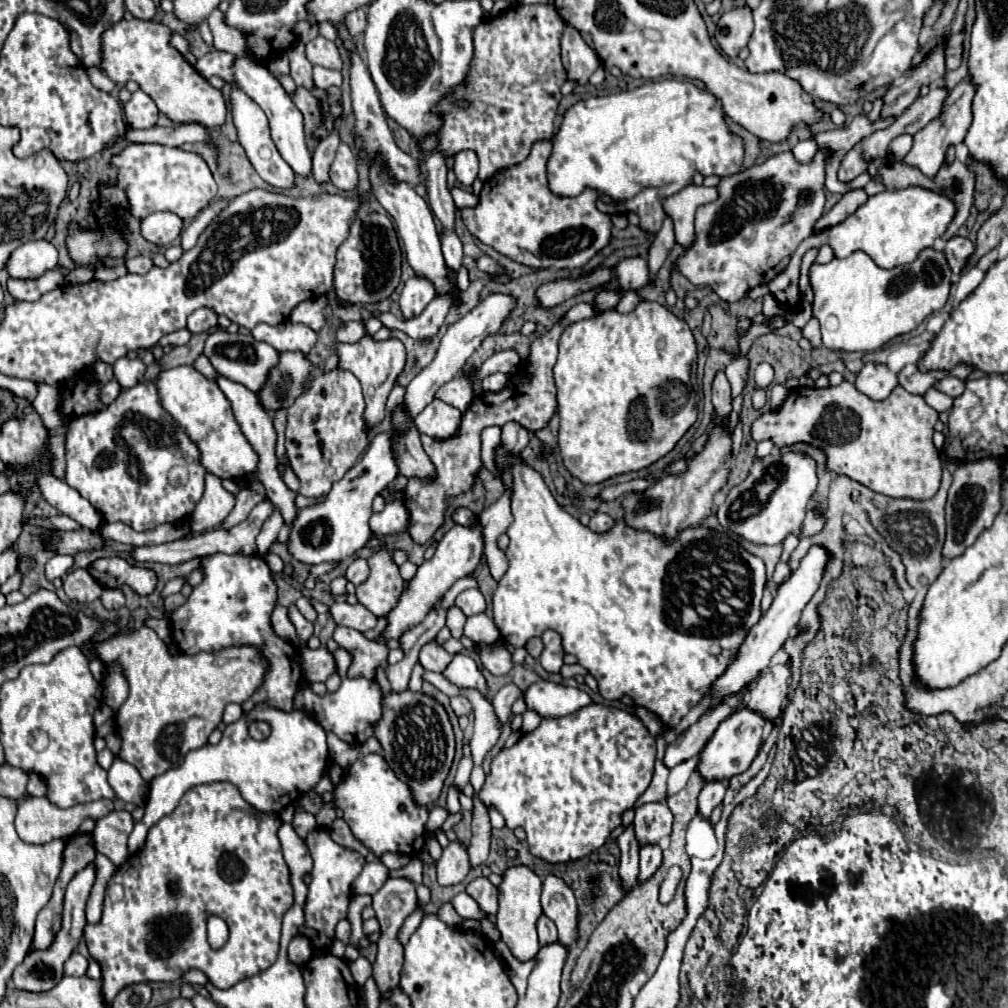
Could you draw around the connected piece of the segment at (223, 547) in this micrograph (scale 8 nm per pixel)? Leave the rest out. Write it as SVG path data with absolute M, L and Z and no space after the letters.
M262 500L244 522L236 524L230 530L212 530L212 532L204 532L204 534L194 534L194 536L186 536L174 542L166 542L160 546L142 546L142 548L134 548L132 556L138 562L162 562L162 564L180 564L184 560L192 560L196 556L212 556L216 552L224 552L224 554L242 554L242 556L258 556L258 546L256 546L256 536L264 524L264 520L272 514L272 502L270 500Z

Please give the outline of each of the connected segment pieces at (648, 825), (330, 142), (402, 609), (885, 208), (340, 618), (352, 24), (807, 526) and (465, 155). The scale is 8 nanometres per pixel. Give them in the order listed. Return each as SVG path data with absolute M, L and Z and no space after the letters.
M650 802L636 808L634 830L640 844L658 842L672 830L672 812L666 802Z
M340 120L334 122L334 130L324 140L320 140L320 144L318 144L318 148L316 148L314 156L312 156L312 160L314 160L312 174L314 174L314 180L318 184L330 182L330 166L334 162L334 154L336 154L336 148L340 144L338 126L340 126Z
M456 524L452 530L448 530L446 536L440 540L434 556L418 566L416 576L406 582L406 588L402 590L396 606L384 616L388 620L388 624L380 636L386 640L392 640L392 638L402 636L404 632L414 628L416 624L420 624L424 620L424 616L434 608L434 604L448 592L448 588L458 578L472 574L472 570L478 566L478 562L482 558L482 546L484 546L484 542L482 542L482 528L480 526L464 528L464 526Z
M908 186L904 190L884 190L876 196L870 196L868 202L862 204L844 222L808 236L808 240L804 240L796 248L788 268L784 272L780 272L780 276L776 276L768 284L768 288L770 288L772 296L776 296L776 300L784 308L796 310L798 302L800 302L798 272L800 272L800 262L802 262L802 256L806 250L828 244L828 246L832 246L834 256L840 256L840 258L844 258L856 250L862 250L880 268L896 268L902 264L910 264L912 260L916 260L916 256L924 248L930 248L932 242L944 234L944 230L948 228L948 224L952 222L954 216L956 216L956 204L944 192L932 192L932 190L920 188L920 186Z
M336 602L330 608L330 614L338 626L348 626L348 628L354 628L358 632L372 630L378 622L378 618L362 604L352 606L348 602Z
M358 8L358 10L354 10L354 12L350 12L346 16L346 28L348 28L348 32L352 36L358 36L358 34L364 32L364 28L366 28L366 14L364 14L362 8Z
M808 510L804 522L802 522L802 528L800 528L800 538L806 538L806 536L812 536L816 532L820 532L824 526L824 516L822 512L816 512L816 510Z
M462 150L454 158L454 174L460 184L470 186L478 176L478 156L472 150Z

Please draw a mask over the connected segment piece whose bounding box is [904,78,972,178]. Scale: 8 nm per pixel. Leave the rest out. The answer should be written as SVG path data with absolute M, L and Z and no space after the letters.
M964 78L954 90L948 92L948 96L944 100L942 114L914 136L914 146L906 154L904 164L912 164L914 168L920 168L926 176L934 178L938 168L940 168L940 164L946 158L948 148L956 146L956 144L960 144L964 140L970 122L972 122L972 84L968 84L968 78Z

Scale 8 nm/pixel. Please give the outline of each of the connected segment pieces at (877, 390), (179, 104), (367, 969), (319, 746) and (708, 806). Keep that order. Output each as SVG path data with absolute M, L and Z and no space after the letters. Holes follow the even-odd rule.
M868 362L864 364L864 368L856 374L856 388L870 396L872 400L884 400L888 398L888 394L898 386L896 374L892 374L888 370L888 366L884 364L876 364L876 362Z
M120 20L120 24L112 24L108 32L104 32L102 48L104 48L104 64L100 68L118 84L126 80L134 80L158 106L162 114L166 114L172 122L178 124L200 124L206 132L218 130L226 122L226 100L222 92L208 84L180 52L176 52L168 44L170 28L158 22L144 20Z
M360 956L358 960L354 960L354 962L350 964L350 972L352 972L354 980L356 980L360 986L364 986L364 982L368 980L368 976L372 974L372 966L370 966L370 962L368 962L364 956Z
M258 704L252 712L244 714L238 722L228 724L222 732L222 740L216 746L202 746L186 754L186 760L178 768L170 768L164 774L156 776L150 782L150 792L146 798L146 812L142 820L136 822L128 848L136 852L144 846L148 830L166 814L170 814L184 792L198 784L210 782L232 782L242 798L254 806L262 814L278 814L282 808L290 806L304 792L312 790L320 778L326 774L328 766L328 746L324 728L306 712L280 712L276 708L268 708L268 704ZM252 722L268 722L270 736L266 740L254 740L248 732Z
M708 780L698 796L698 812L708 818L710 812L722 804L724 798L724 786L720 780Z

